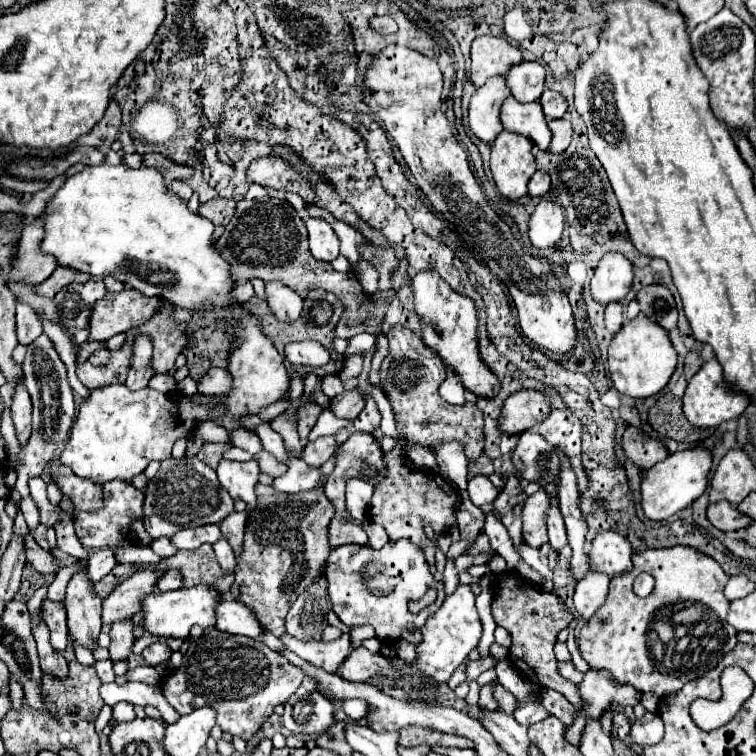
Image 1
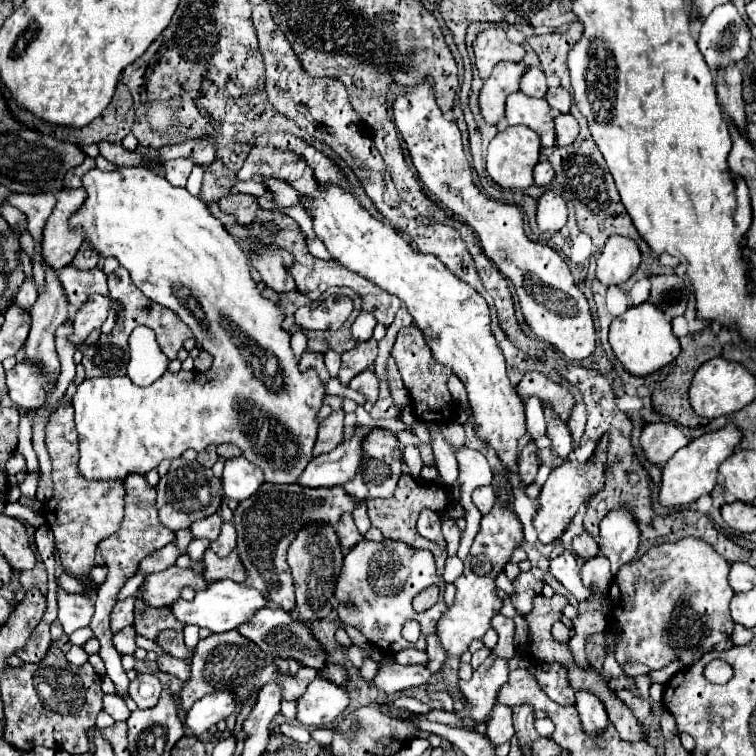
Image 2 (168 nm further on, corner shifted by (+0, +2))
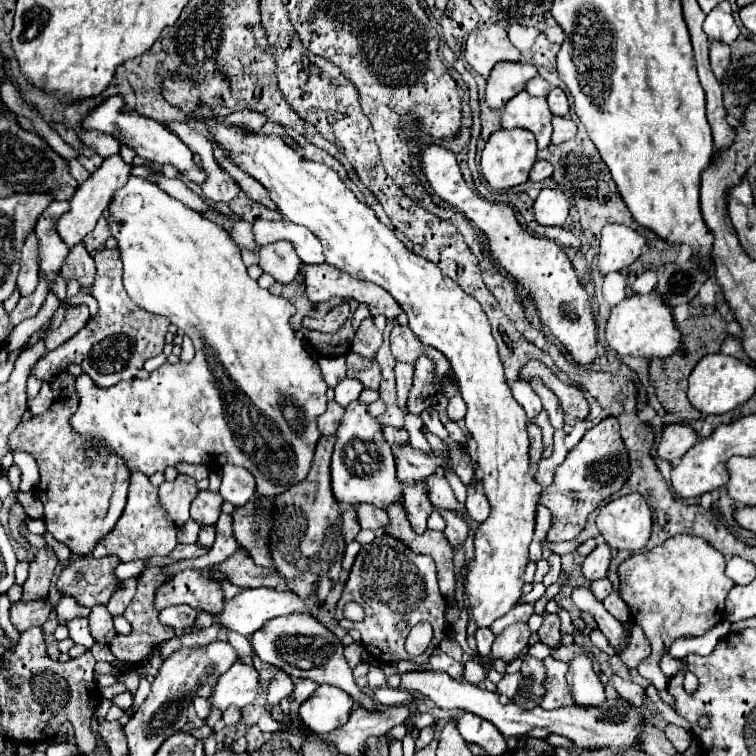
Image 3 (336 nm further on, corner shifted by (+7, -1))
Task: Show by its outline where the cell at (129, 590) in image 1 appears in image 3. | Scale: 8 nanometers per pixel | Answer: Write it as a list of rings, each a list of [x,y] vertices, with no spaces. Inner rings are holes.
[[[186,569],[156,589],[154,609],[162,611],[170,605],[186,603],[196,611],[214,615],[220,611],[220,601],[224,601],[224,593],[218,583],[204,579],[198,569]]]

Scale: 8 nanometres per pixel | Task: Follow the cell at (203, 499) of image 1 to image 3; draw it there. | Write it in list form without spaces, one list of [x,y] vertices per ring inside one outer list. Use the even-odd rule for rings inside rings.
[[[178,475],[174,481],[164,481],[160,485],[160,503],[168,519],[182,527],[190,519],[190,503],[198,495],[198,481],[188,475]]]

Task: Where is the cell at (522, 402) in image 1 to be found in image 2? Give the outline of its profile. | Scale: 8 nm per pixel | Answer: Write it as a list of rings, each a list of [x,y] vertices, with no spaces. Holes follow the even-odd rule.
[[[527,372],[527,376],[523,376],[523,380],[517,384],[517,392],[523,400],[537,394],[543,400],[543,404],[551,404],[553,412],[559,412],[563,418],[569,418],[569,414],[575,408],[573,394],[565,386],[553,382],[549,376],[541,372]]]

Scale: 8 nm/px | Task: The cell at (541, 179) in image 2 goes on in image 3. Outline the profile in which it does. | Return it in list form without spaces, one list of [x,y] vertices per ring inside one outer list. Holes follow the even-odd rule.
[[[536,161],[530,171],[530,181],[544,181],[552,175],[552,165],[548,161]]]

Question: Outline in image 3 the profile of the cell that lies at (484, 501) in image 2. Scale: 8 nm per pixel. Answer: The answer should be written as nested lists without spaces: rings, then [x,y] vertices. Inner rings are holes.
[[[472,493],[472,495],[468,495],[468,497],[466,497],[466,511],[468,511],[468,515],[470,515],[474,521],[482,523],[482,521],[488,519],[488,515],[490,515],[488,499],[486,499],[482,493]]]

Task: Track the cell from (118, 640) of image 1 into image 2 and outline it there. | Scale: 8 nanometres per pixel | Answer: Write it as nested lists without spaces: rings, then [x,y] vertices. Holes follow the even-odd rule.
[[[133,596],[115,604],[113,614],[111,614],[111,630],[113,632],[119,632],[125,626],[133,626],[133,604],[135,604]]]

